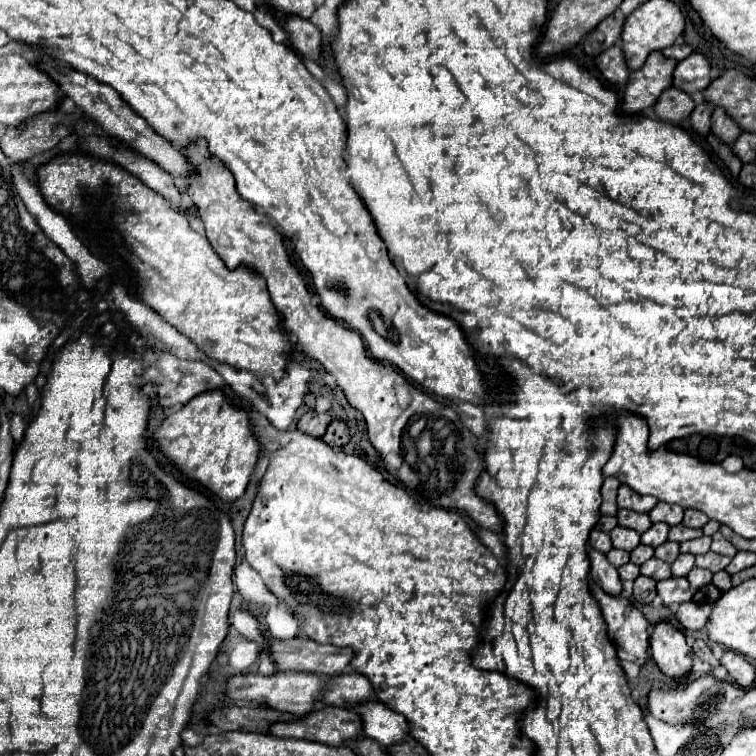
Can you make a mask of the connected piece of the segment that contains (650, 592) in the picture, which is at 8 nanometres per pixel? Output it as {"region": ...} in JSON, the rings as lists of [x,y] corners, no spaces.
{"region":[[[638,576],[634,580],[634,600],[640,604],[650,604],[656,596],[656,582],[650,576]]]}

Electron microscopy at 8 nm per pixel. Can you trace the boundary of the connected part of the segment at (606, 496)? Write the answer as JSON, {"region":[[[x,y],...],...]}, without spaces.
{"region":[[[614,476],[604,478],[602,484],[602,506],[600,506],[600,514],[616,514],[616,490],[618,490],[620,482]]]}

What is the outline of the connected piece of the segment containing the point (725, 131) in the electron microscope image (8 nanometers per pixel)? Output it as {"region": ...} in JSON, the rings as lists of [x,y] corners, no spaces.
{"region":[[[714,108],[714,114],[712,114],[712,132],[722,142],[732,144],[742,130],[738,128],[738,124],[734,124],[734,120],[730,120],[730,116],[726,116],[726,112],[722,112],[722,108]]]}

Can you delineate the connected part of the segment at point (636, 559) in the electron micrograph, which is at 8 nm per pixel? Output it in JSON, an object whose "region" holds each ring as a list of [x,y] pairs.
{"region":[[[638,544],[638,548],[634,548],[632,552],[630,552],[630,562],[634,562],[634,564],[644,564],[646,560],[650,560],[654,556],[654,548],[652,546],[644,546],[644,544]]]}

